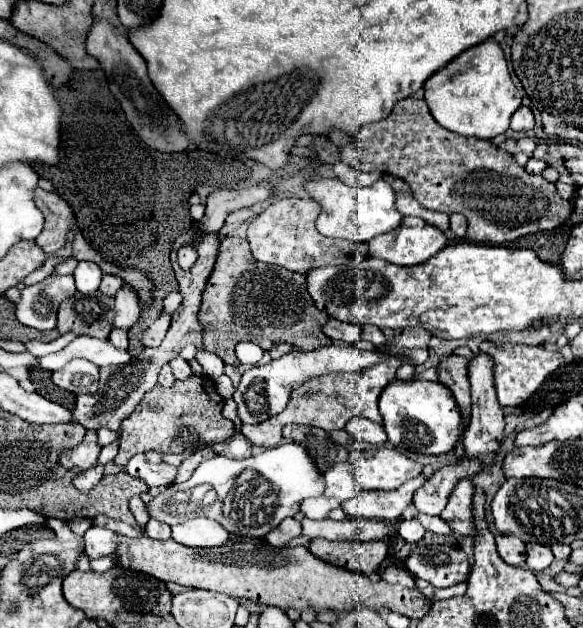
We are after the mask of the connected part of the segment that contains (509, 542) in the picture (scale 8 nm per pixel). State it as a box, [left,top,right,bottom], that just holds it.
[495,536,527,566]

